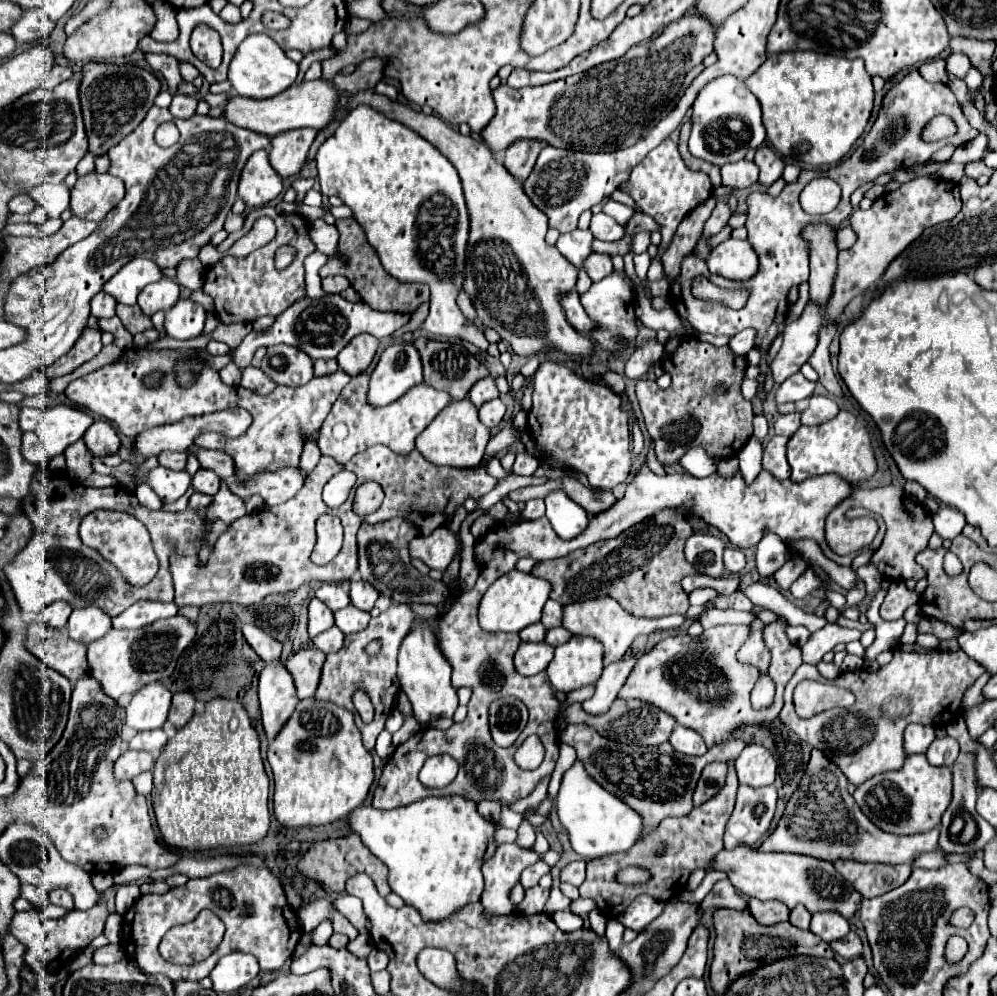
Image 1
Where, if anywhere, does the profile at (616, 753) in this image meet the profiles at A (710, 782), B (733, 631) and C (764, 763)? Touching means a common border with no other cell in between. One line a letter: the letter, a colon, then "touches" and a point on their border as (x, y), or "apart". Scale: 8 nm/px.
A: touches (700, 776)
B: touches (719, 742)
C: touches (741, 750)

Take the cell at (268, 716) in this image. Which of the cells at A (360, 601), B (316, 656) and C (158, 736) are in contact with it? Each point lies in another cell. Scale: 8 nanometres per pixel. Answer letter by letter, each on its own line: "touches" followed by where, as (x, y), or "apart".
A: apart
B: touches (292, 679)
C: apart

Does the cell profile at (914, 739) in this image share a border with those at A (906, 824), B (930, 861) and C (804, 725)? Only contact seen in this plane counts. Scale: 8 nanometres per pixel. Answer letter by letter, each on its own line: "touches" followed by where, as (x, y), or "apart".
A: touches (916, 753)
B: apart
C: touches (905, 729)

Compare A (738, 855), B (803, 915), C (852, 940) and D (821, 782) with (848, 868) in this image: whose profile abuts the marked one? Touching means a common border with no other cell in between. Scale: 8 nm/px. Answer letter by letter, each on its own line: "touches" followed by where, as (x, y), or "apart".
A: touches (847, 880)
B: apart
C: apart
D: touches (872, 862)

